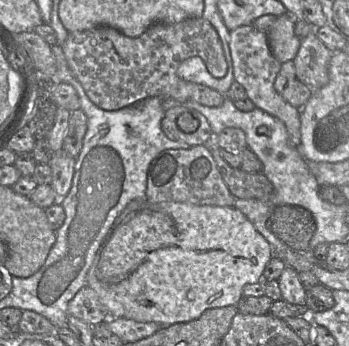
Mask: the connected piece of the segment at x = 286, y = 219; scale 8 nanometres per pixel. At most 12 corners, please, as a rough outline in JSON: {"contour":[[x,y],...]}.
{"contour":[[297,205],[275,207],[267,227],[290,249],[307,252],[313,214]]}

